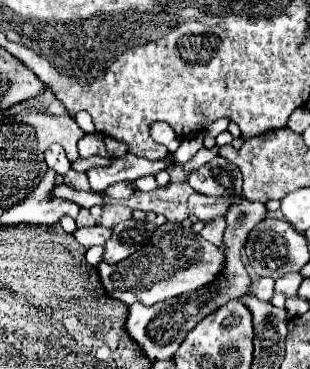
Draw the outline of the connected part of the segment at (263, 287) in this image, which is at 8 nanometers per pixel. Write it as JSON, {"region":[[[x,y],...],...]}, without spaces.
{"region":[[[261,277],[257,283],[253,283],[251,285],[251,293],[255,293],[259,299],[263,299],[263,301],[271,301],[271,297],[273,297],[273,285],[275,285],[275,279],[271,279],[271,277]]]}

